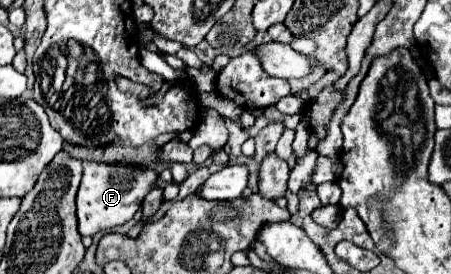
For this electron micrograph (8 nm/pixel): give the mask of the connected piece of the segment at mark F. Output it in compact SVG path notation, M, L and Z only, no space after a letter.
M83 163L83 181L77 193L77 219L79 233L93 237L99 231L113 229L133 219L149 189L157 183L157 171L141 171L125 165Z

